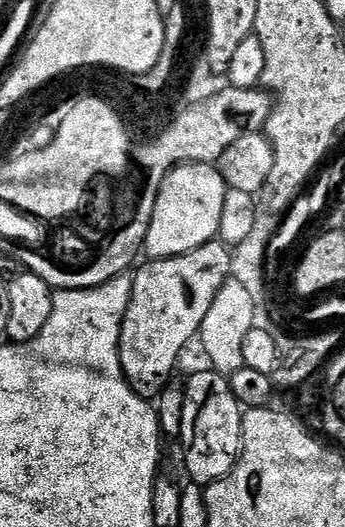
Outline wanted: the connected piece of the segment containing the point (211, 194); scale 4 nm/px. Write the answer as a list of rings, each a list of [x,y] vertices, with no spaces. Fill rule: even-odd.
[[[188,163],[175,166],[158,190],[148,232],[144,235],[145,253],[150,253],[151,259],[175,258],[198,250],[205,242],[215,241],[227,189],[221,169],[213,165]]]

